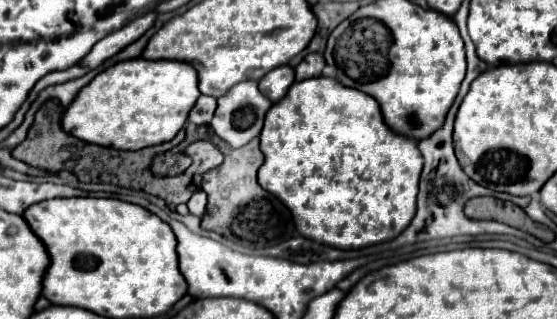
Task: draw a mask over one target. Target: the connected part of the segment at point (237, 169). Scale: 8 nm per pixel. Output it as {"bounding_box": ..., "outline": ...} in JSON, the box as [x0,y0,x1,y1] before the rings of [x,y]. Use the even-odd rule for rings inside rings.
{"bounding_box":[178,123,296,247],"outline":[[[188,123],[186,139],[178,147],[188,147],[194,141],[210,141],[224,155],[224,163],[208,171],[202,179],[202,191],[206,191],[208,195],[206,215],[202,217],[202,229],[216,231],[224,235],[226,239],[244,247],[246,245],[268,247],[296,235],[296,227],[294,227],[290,211],[284,207],[282,201],[278,201],[272,193],[264,191],[256,181],[256,173],[260,165],[264,163],[264,155],[258,147],[258,139],[252,139],[246,147],[232,149],[228,143],[222,143],[222,139],[218,139],[218,135],[214,135],[210,127],[204,127],[204,125],[194,127],[192,123]]]}

